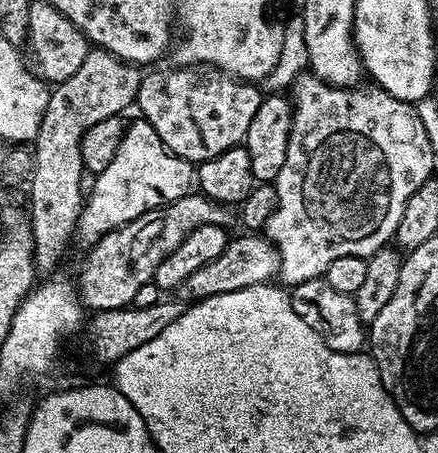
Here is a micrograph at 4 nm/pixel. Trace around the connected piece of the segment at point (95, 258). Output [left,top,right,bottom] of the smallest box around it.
[77,192,233,312]

